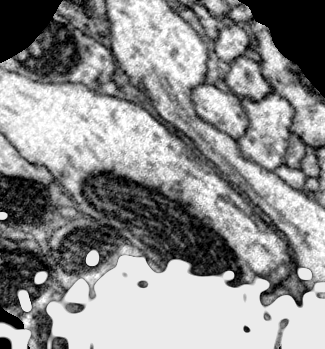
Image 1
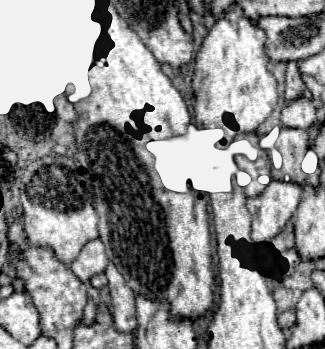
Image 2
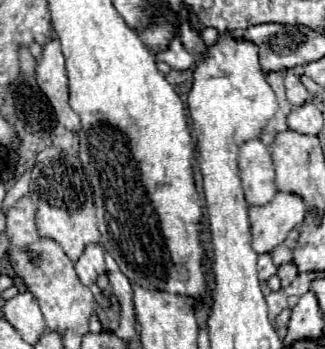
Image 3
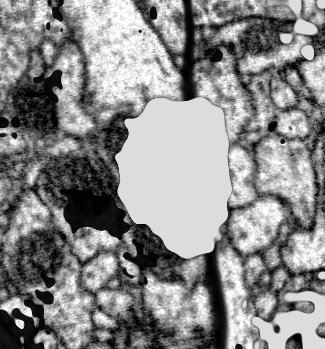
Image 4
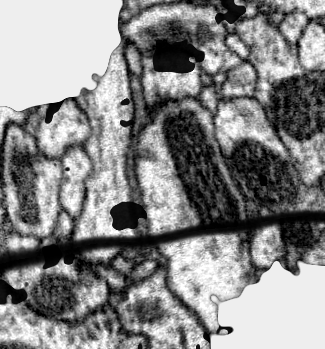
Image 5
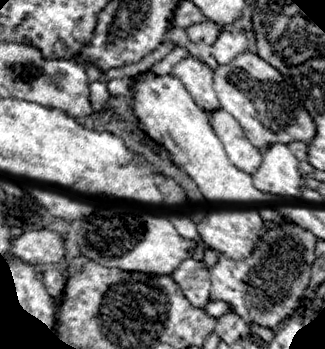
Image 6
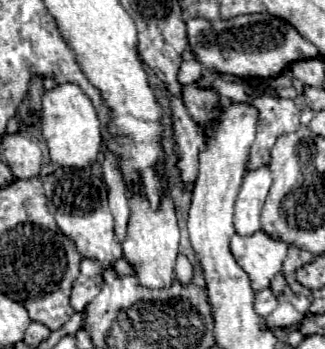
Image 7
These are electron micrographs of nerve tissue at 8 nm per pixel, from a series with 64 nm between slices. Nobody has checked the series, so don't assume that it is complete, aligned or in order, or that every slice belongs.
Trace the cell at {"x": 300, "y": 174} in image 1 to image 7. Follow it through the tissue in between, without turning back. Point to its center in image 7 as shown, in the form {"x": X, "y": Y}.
{"x": 266, "y": 298}

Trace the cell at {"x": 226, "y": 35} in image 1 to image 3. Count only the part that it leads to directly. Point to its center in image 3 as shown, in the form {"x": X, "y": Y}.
{"x": 308, "y": 119}

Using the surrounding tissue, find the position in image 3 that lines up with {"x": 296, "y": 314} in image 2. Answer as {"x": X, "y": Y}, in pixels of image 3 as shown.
{"x": 287, "y": 317}

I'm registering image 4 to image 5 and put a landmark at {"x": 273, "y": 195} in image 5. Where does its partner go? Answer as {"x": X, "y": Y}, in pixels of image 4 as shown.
{"x": 69, "y": 170}

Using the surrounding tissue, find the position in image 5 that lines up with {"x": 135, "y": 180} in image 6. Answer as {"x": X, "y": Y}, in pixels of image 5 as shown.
{"x": 178, "y": 212}

